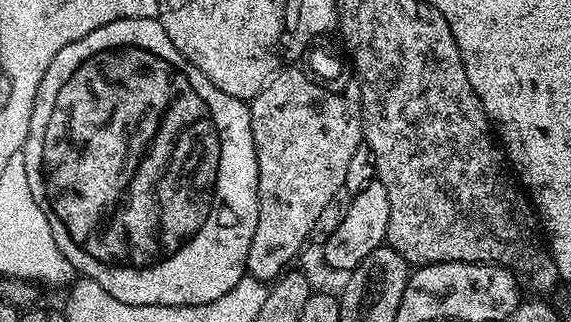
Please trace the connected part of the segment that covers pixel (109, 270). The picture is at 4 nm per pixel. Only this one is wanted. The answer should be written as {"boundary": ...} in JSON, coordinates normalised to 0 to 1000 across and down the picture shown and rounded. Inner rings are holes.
{"boundary":[[[256,50],[254,56],[226,56],[224,62],[191,68],[170,93],[149,106],[149,118],[114,143],[114,155],[107,155],[107,168],[100,168],[100,180],[93,180],[93,193],[86,193],[86,217],[79,217],[79,242],[72,242],[72,280],[65,280],[65,304],[58,329],[58,366],[51,379],[47,444],[42,447],[37,481],[44,491],[44,540],[51,540],[58,615],[65,615],[65,640],[72,640],[72,652],[86,689],[86,714],[93,714],[93,739],[100,752],[107,789],[114,789],[114,801],[121,801],[121,814],[140,860],[170,876],[170,888],[191,901],[191,913],[198,913],[198,925],[205,925],[221,944],[291,944],[292,950],[364,944],[380,925],[387,925],[401,901],[408,901],[408,888],[415,888],[415,876],[429,851],[436,764],[443,752],[443,714],[450,714],[450,665],[454,661],[454,606],[450,602],[454,543],[450,540],[447,444],[440,413],[438,332],[427,314],[380,280],[373,267],[373,255],[366,255],[359,242],[359,230],[352,230],[345,217],[345,205],[333,199],[303,143],[303,130],[292,124],[289,93],[277,59]]]}

